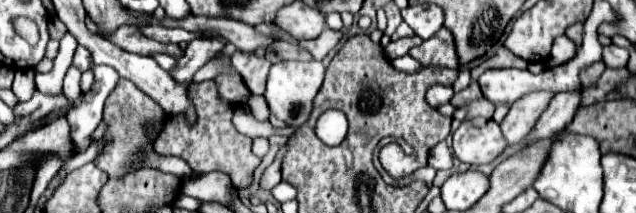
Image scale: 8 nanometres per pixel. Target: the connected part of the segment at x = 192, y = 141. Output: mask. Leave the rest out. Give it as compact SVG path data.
M214 81L192 83L188 89L188 95L196 107L198 123L190 125L182 115L168 117L162 135L154 143L154 151L162 157L168 157L168 155L180 157L192 167L192 170L202 174L222 171L230 175L237 189L248 187L252 183L254 169L260 165L260 159L252 153L252 139L246 135L240 135L232 125L234 105L220 101Z

